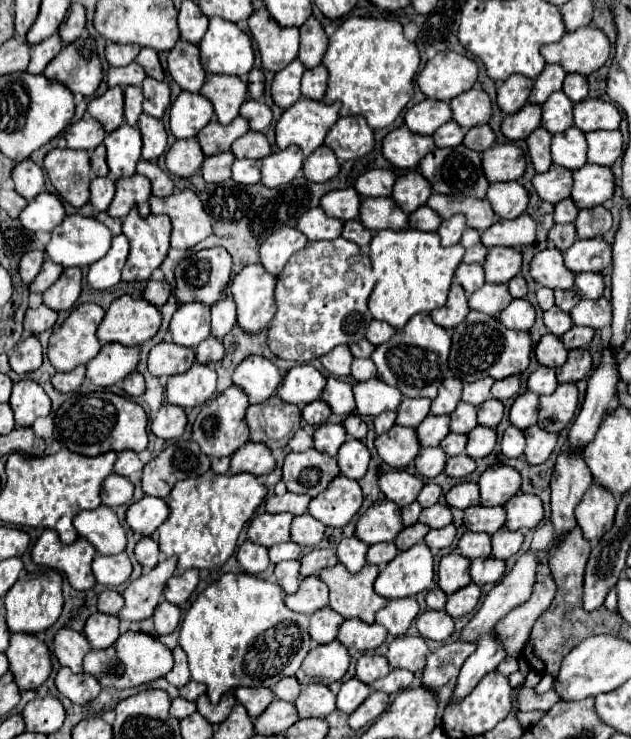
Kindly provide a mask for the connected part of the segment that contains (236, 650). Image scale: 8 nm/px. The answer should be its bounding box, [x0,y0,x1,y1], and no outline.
[179,573,311,705]

